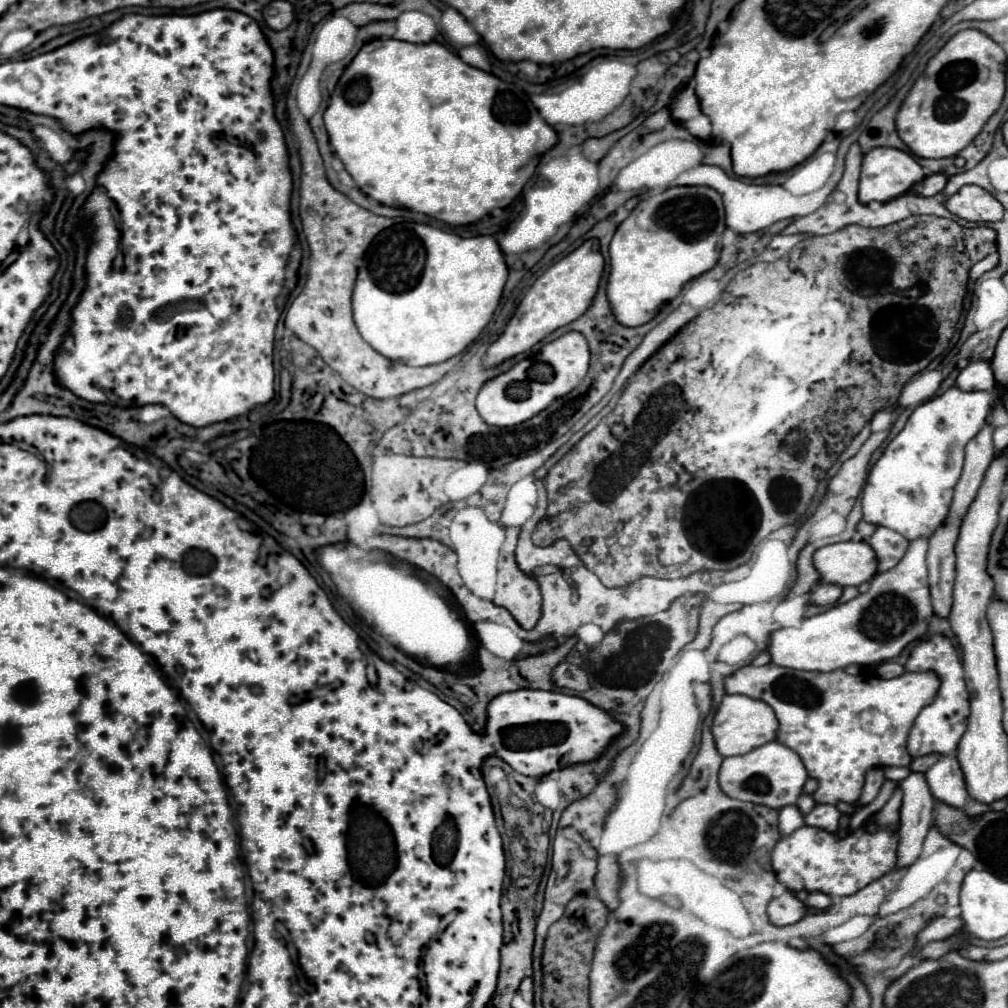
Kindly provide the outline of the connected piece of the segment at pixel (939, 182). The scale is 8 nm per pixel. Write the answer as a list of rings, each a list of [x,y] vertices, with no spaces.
[[[935,173],[935,175],[929,175],[925,177],[921,183],[917,183],[911,191],[917,193],[917,195],[925,195],[925,197],[931,197],[931,195],[937,195],[945,189],[947,185],[947,175],[943,173]]]

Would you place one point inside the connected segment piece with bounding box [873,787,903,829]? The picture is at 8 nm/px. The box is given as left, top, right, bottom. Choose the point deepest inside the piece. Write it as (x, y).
(888, 816)

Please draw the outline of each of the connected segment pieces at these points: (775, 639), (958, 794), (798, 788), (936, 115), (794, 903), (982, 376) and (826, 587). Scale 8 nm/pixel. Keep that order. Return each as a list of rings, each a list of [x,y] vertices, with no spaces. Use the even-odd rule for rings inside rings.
[[[915,539],[897,567],[877,573],[869,591],[831,607],[829,611],[809,617],[801,627],[785,627],[771,635],[771,661],[803,671],[835,671],[847,665],[871,665],[897,657],[911,641],[927,633],[933,617],[927,585],[927,539]]]
[[[949,753],[943,755],[927,773],[927,783],[935,799],[941,799],[943,803],[951,807],[963,807],[967,801],[967,787],[965,779],[961,775],[961,767],[957,763],[957,755]]]
[[[771,741],[763,747],[757,747],[747,755],[725,757],[719,771],[719,785],[729,797],[777,809],[795,805],[799,795],[803,793],[805,781],[807,781],[807,769],[801,757],[791,747],[779,741]]]
[[[965,29],[951,37],[929,61],[897,113],[897,133],[903,143],[927,159],[951,157],[965,149],[999,109],[1005,95],[1007,55],[979,29]]]
[[[787,889],[781,897],[769,903],[767,913],[769,913],[771,923],[781,927],[781,925],[791,925],[791,923],[801,921],[807,915],[807,905],[801,899],[797,899],[793,891]]]
[[[971,361],[957,377],[957,387],[963,391],[993,391],[995,377],[989,361]]]
[[[819,583],[813,591],[811,591],[811,599],[815,605],[835,605],[841,597],[843,589],[839,585],[833,583]]]

